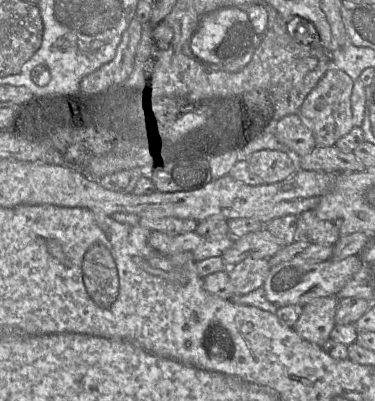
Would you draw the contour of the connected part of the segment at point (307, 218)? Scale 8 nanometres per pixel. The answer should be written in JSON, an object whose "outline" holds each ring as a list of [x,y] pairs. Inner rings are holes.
{"outline":[[[314,210],[298,215],[295,241],[334,245],[340,236],[337,226],[332,221],[320,219]]]}

